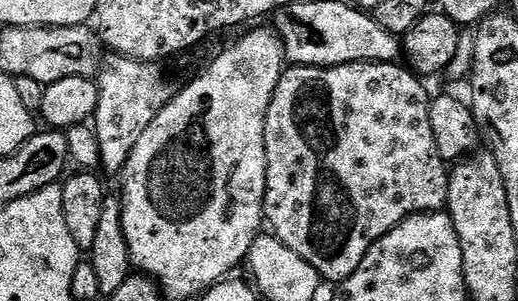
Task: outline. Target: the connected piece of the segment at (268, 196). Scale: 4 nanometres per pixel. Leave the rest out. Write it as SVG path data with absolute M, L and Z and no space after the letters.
M346 63L336 67L301 67L291 65L286 68L273 93L273 101L265 117L265 161L267 162L267 180L263 198L263 218L276 239L280 239L293 253L305 257L313 269L324 280L338 285L359 268L365 253L385 233L392 231L401 221L411 215L426 215L432 211L443 211L447 205L448 164L437 149L433 137L433 125L429 125L431 99L423 88L424 80L406 66L394 63Z

